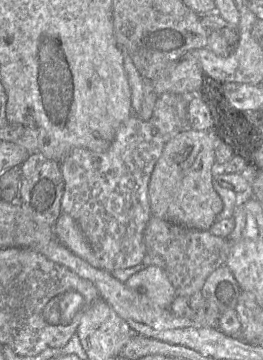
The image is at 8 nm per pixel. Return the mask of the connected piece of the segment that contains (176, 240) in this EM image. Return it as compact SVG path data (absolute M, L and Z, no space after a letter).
M155 216L147 222L143 240L147 254L160 256L164 260L164 270L175 289L176 296L201 292L208 276L225 265L230 250L227 239L215 236L209 230L186 228Z

